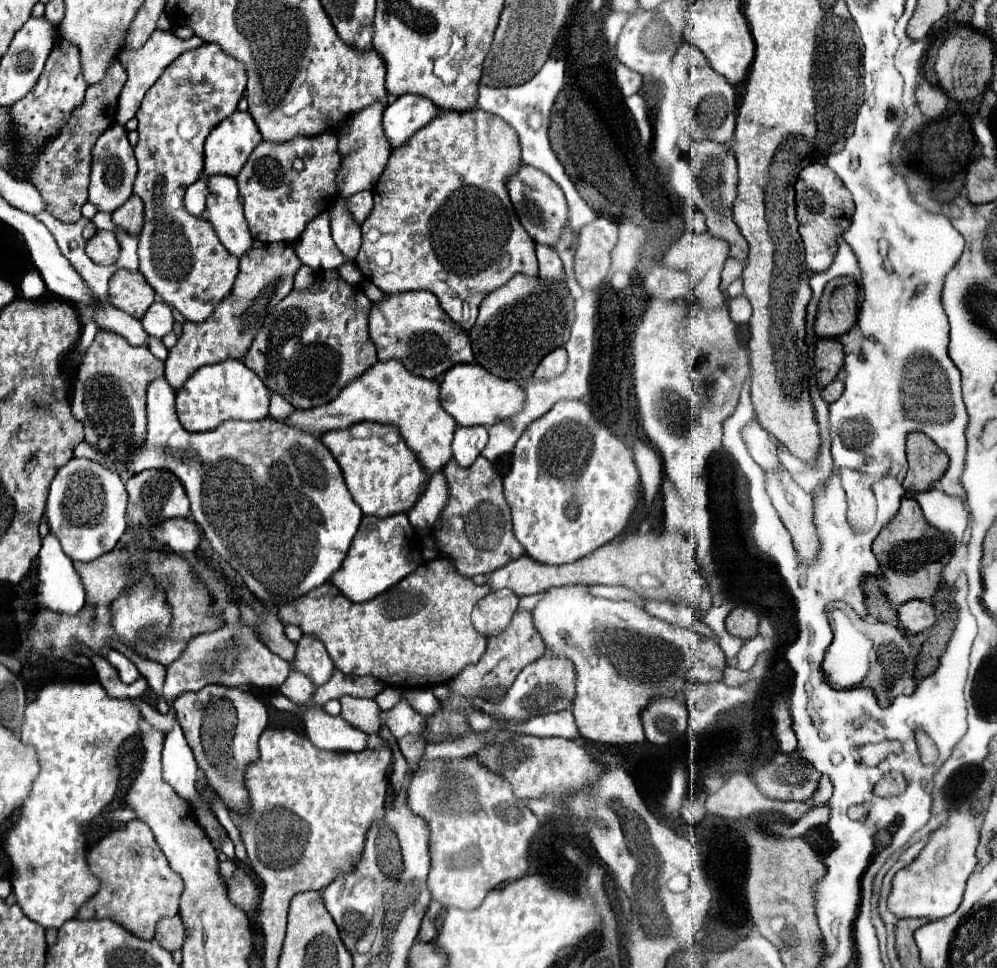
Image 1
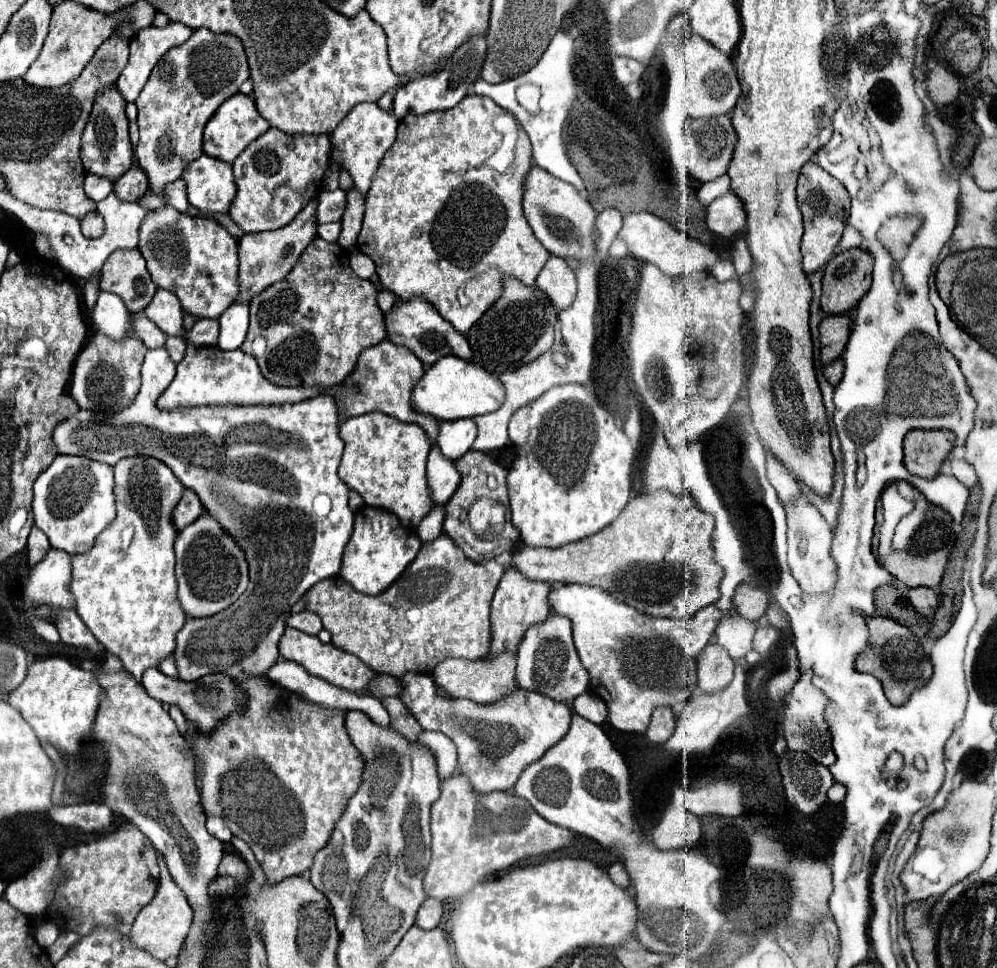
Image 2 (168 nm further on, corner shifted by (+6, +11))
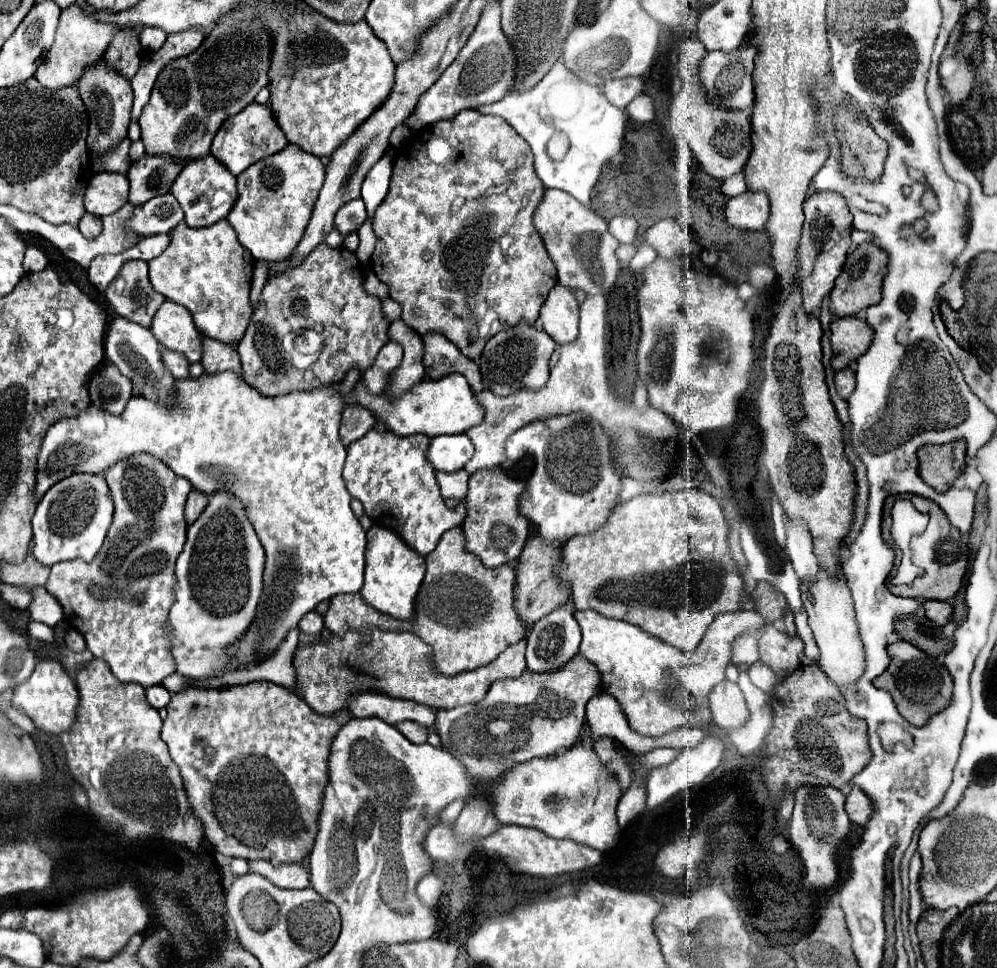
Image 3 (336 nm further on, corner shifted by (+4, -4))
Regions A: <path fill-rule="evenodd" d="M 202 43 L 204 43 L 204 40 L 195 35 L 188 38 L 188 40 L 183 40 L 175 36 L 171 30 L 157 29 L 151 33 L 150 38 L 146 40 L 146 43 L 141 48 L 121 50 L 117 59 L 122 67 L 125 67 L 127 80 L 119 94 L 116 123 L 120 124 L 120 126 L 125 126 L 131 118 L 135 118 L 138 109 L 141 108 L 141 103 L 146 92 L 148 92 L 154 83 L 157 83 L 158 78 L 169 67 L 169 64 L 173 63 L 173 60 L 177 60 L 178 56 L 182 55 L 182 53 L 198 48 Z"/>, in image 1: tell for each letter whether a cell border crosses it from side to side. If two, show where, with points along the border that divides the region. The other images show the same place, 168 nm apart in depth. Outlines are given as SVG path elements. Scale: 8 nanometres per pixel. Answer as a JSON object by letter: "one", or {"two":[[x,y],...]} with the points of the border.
{"A":"one"}

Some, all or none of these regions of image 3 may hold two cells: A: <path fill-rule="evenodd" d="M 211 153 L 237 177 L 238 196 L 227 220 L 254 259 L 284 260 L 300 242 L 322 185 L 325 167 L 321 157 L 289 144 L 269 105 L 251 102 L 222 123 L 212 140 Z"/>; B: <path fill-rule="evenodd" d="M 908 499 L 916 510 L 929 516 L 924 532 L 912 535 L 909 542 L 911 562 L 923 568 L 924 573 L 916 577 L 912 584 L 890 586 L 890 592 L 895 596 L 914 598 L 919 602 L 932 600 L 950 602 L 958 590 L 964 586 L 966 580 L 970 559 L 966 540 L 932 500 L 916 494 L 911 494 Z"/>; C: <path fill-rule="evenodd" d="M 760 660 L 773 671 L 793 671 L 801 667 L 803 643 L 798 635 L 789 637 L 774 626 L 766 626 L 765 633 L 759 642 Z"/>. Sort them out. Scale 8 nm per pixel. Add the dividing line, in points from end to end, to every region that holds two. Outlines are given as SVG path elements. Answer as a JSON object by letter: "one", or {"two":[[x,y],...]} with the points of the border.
{"A":{"two":[[288,144],[274,153],[254,161],[236,176]]},"B":"one","C":"one"}

